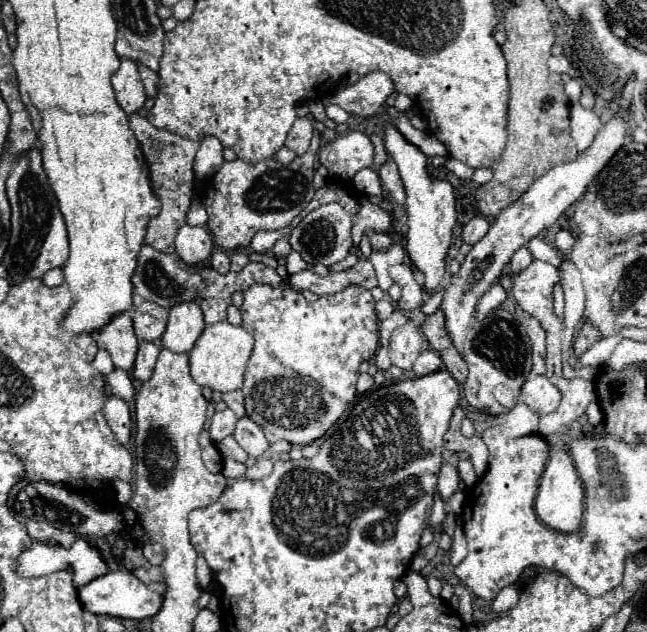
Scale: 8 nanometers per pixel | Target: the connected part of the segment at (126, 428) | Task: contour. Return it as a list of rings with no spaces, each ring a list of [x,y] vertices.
[[[109,396],[103,406],[103,416],[105,416],[109,428],[113,430],[115,438],[121,444],[125,444],[131,436],[131,426],[133,426],[129,404],[117,396]]]

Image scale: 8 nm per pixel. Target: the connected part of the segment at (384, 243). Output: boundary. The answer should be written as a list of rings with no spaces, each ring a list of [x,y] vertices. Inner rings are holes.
[[[369,234],[373,250],[387,250],[391,246],[391,238],[387,234]]]

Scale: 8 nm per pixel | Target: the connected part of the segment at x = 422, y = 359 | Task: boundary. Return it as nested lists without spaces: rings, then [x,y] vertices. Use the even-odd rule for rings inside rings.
[[[423,350],[413,364],[413,372],[417,376],[425,376],[425,372],[437,372],[437,368],[441,368],[441,364],[443,364],[443,360],[437,350]]]

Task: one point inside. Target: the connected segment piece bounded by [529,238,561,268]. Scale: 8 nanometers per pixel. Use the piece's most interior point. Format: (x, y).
(538, 247)

